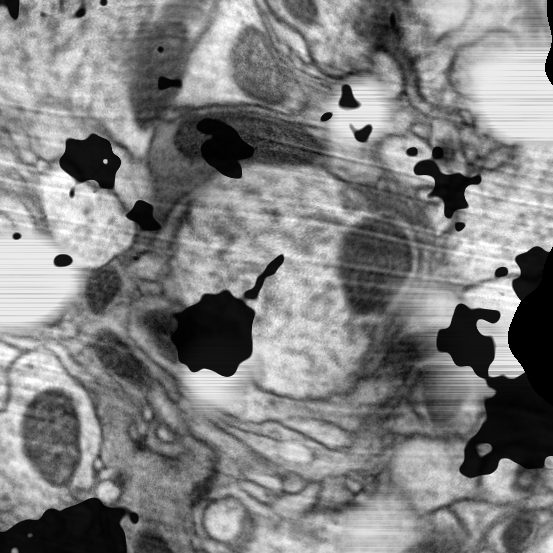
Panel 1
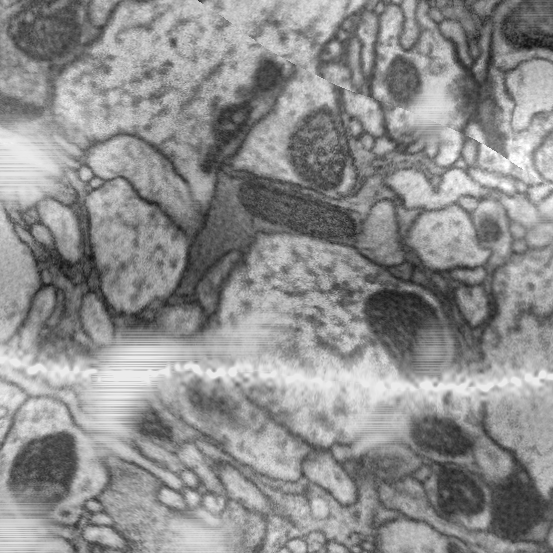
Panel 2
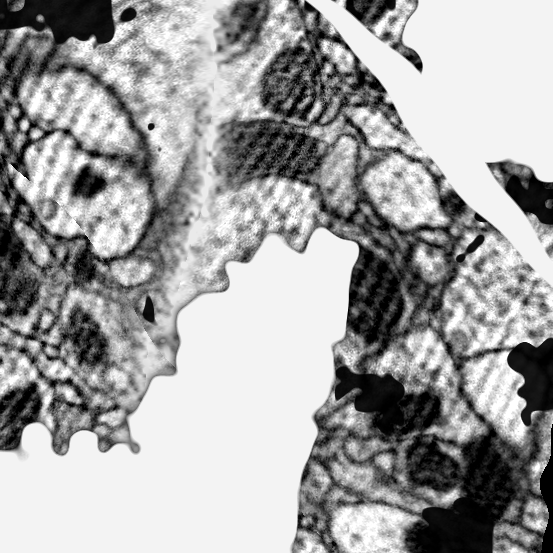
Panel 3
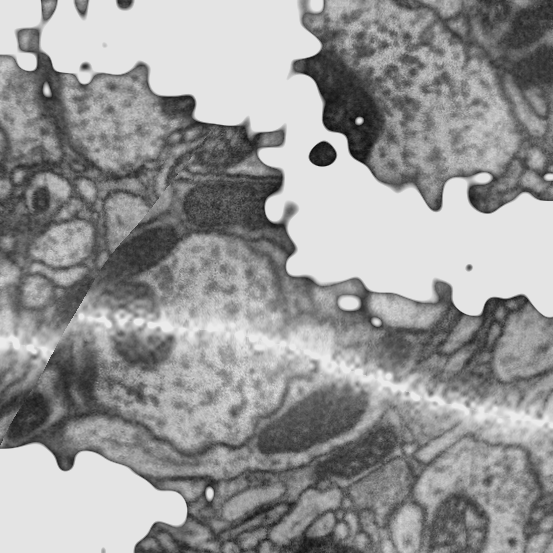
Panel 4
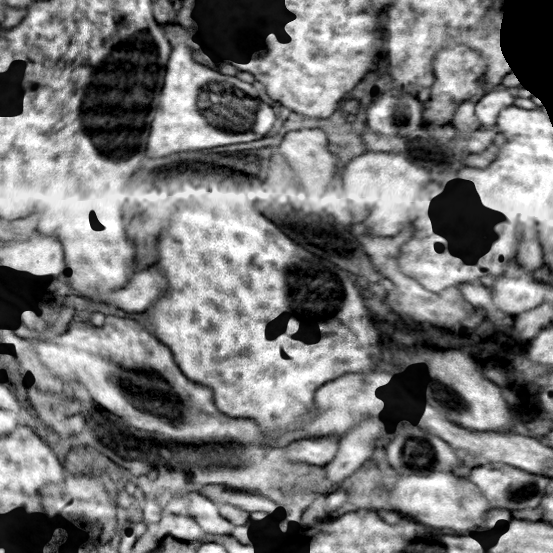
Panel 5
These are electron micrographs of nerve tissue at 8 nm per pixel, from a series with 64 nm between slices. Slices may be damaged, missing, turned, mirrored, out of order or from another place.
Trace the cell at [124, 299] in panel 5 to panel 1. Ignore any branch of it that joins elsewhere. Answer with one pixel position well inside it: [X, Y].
[148, 266]

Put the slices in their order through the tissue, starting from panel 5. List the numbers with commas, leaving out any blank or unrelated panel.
5, 4, 1, 2, 3

